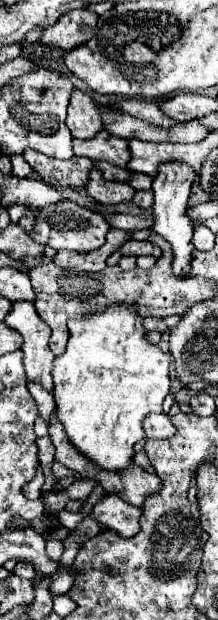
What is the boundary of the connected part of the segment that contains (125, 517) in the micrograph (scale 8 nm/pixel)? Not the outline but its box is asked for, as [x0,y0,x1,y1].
[90,494,142,538]

